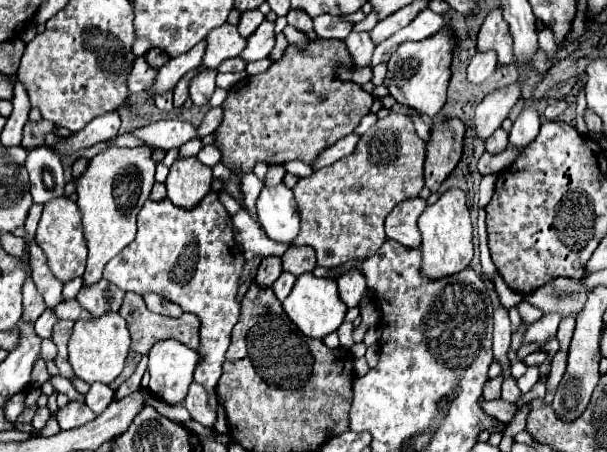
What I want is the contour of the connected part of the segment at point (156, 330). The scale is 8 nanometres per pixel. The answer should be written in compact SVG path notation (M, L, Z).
M126 293L120 315L128 323L128 331L132 337L132 351L140 355L148 353L156 341L164 341L164 339L176 339L188 345L190 349L198 347L200 321L190 313L184 313L182 317L176 319L156 315L146 309L142 295Z

